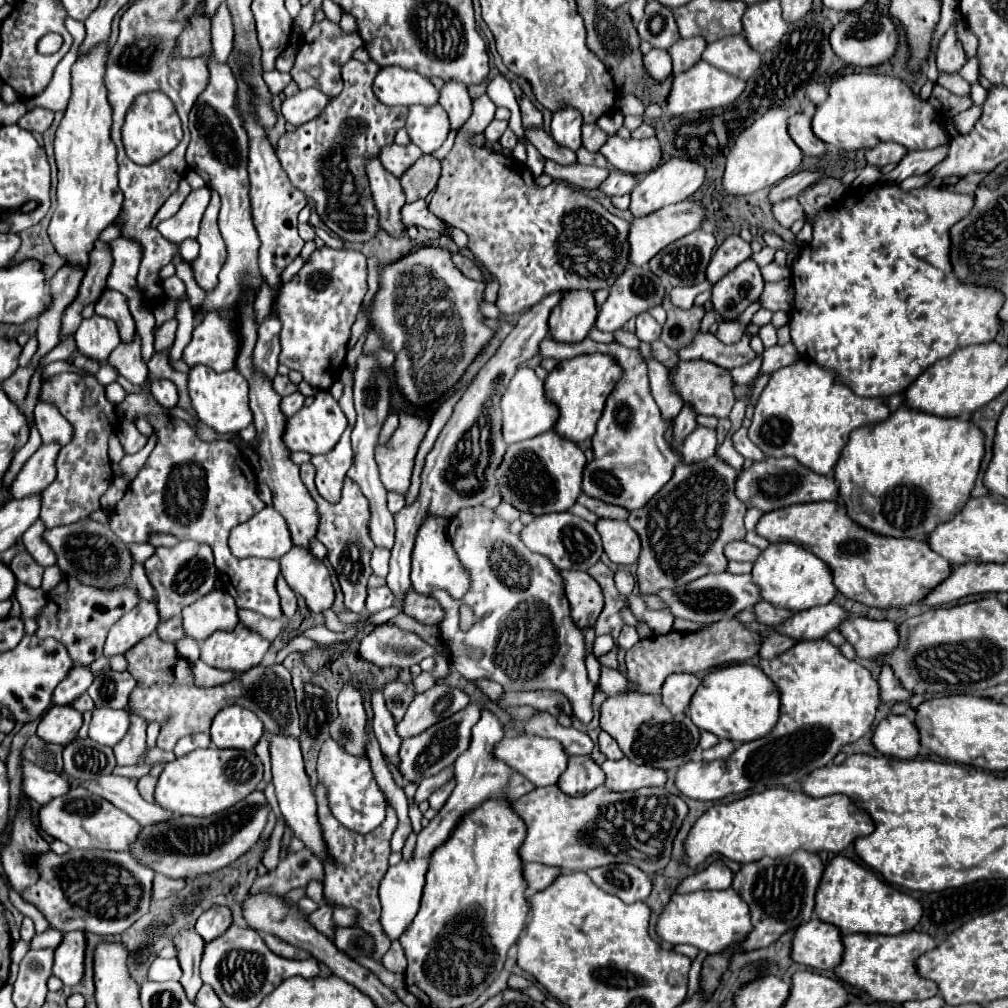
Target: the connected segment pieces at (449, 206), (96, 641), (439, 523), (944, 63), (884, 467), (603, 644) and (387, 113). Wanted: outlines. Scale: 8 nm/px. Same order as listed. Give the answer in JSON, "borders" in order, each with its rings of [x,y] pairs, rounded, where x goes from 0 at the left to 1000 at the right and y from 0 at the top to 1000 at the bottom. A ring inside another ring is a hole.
{"borders":[[[[485,95],[469,99],[469,113],[461,121],[461,127],[453,131],[447,151],[438,159],[439,171],[426,200],[426,208],[439,216],[443,222],[457,226],[465,236],[465,248],[471,256],[495,278],[497,288],[493,304],[499,312],[515,312],[535,302],[541,294],[557,288],[596,288],[606,286],[616,270],[624,264],[624,220],[606,212],[592,198],[580,194],[561,181],[549,179],[537,187],[531,183],[527,169],[509,155],[497,155],[483,147],[469,147],[465,135],[477,133],[489,119],[491,103]]],[[[63,571],[61,577],[47,587],[45,601],[37,609],[37,627],[41,633],[55,633],[64,639],[70,655],[80,661],[88,661],[92,655],[102,651],[102,637],[108,623],[128,605],[132,605],[140,593],[138,587],[124,579],[124,583],[116,583],[116,587],[102,587],[104,583],[88,583],[78,575]]],[[[426,510],[418,518],[412,530],[412,544],[408,550],[408,581],[422,591],[426,591],[433,584],[440,584],[449,593],[456,594],[465,585],[467,573],[465,567],[457,563],[457,558],[453,556],[453,550],[445,540],[445,530],[441,528],[441,524],[443,524],[443,516],[439,512]]],[[[951,16],[947,18],[947,22],[941,26],[941,30],[936,34],[934,42],[932,42],[932,50],[930,50],[930,67],[934,71],[949,71],[959,60],[957,60],[957,52],[955,46],[947,34],[947,26],[951,22]]],[[[890,405],[880,417],[866,423],[856,423],[844,429],[830,460],[828,476],[832,494],[842,512],[856,524],[886,534],[918,536],[934,518],[943,516],[961,496],[961,488],[971,470],[975,454],[975,431],[961,417],[934,415],[912,407]]],[[[602,629],[592,631],[588,643],[590,653],[594,655],[594,653],[604,647],[609,640],[609,635],[606,631]]],[[[346,60],[338,69],[342,81],[338,95],[330,97],[322,105],[322,109],[309,121],[297,125],[293,131],[283,131],[275,143],[275,155],[287,179],[293,183],[293,187],[297,187],[303,194],[311,198],[313,208],[318,214],[320,222],[342,240],[366,240],[376,230],[376,210],[372,208],[368,188],[366,188],[366,179],[362,175],[362,157],[374,155],[378,145],[390,143],[392,131],[400,127],[404,119],[404,107],[382,105],[370,93],[370,79],[374,71],[376,71],[376,63],[372,63],[370,60],[366,60],[364,63]]]]}

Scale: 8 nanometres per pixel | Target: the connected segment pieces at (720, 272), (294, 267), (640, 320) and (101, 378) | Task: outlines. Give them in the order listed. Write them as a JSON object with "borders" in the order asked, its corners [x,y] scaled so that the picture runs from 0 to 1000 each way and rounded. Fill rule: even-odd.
{"borders":[[[[727,232],[721,234],[719,240],[711,246],[711,250],[707,252],[703,266],[701,266],[701,278],[705,282],[709,282],[713,276],[717,276],[721,270],[724,270],[733,264],[737,258],[741,258],[745,254],[745,244],[743,240],[739,240],[735,234]]],[[[296,254],[288,263],[286,263],[279,273],[279,277],[282,280],[289,279],[301,265],[302,258]]],[[[636,310],[632,313],[632,329],[630,331],[638,339],[648,339],[656,331],[656,321],[644,310]]],[[[102,361],[102,363],[96,367],[94,375],[96,375],[96,379],[98,379],[98,381],[106,383],[106,381],[114,379],[114,375],[116,375],[116,367],[114,367],[112,363],[108,363],[108,361]]]]}

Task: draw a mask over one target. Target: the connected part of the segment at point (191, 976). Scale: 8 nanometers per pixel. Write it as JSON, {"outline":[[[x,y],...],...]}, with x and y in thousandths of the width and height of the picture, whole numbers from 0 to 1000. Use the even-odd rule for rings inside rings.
{"outline":[[[180,923],[176,925],[176,929],[172,929],[172,937],[176,940],[176,952],[182,962],[180,978],[184,980],[188,992],[191,992],[197,980],[201,978],[197,970],[197,954],[199,954],[203,935],[199,933],[199,929],[195,929],[193,923]]]}

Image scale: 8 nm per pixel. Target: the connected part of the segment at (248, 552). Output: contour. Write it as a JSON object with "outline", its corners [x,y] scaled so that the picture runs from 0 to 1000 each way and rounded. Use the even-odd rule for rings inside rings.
{"outline":[[[263,502],[251,514],[229,526],[227,544],[235,554],[277,556],[291,544],[291,538],[281,512],[271,502]]]}

